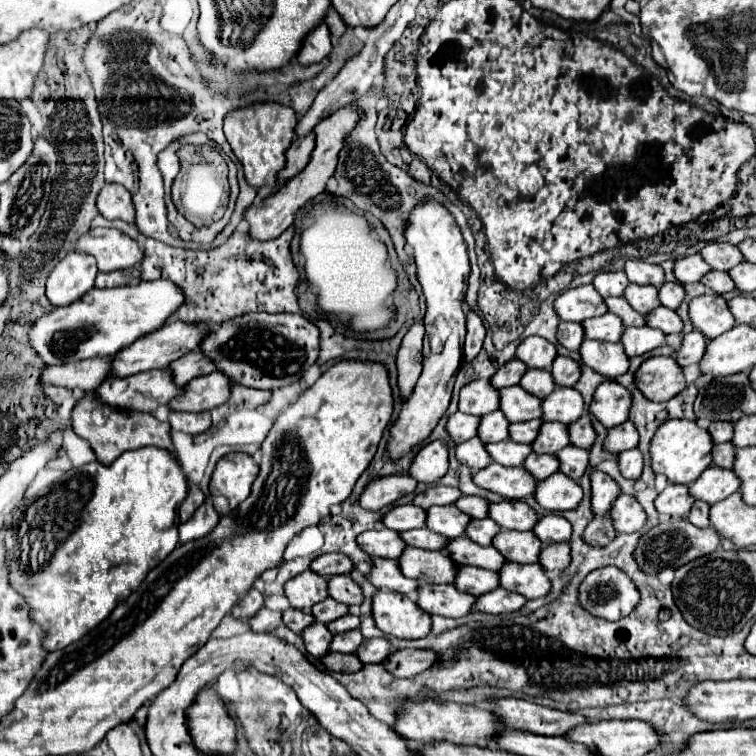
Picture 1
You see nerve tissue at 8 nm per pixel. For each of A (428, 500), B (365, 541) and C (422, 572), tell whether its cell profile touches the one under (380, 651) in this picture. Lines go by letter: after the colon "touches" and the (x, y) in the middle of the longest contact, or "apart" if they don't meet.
A: apart
B: apart
C: apart

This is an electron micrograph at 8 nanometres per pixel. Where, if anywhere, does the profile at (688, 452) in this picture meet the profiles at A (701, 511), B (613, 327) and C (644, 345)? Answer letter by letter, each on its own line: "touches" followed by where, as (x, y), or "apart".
A: apart
B: apart
C: apart

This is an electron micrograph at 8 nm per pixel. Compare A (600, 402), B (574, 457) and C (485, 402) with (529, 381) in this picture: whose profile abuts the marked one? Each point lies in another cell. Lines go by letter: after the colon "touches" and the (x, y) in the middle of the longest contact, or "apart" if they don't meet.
A: apart
B: apart
C: apart

